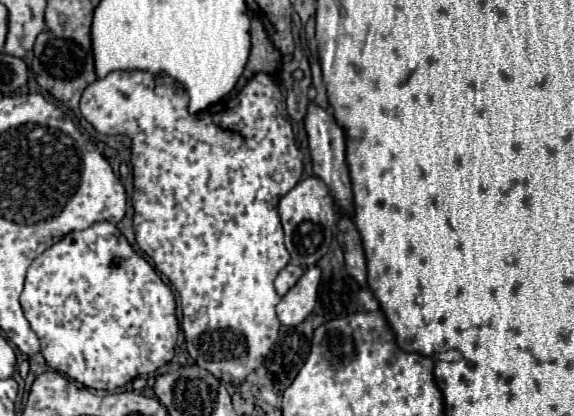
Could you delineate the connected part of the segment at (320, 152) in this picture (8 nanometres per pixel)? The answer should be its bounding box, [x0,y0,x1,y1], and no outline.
[305,104,335,184]

